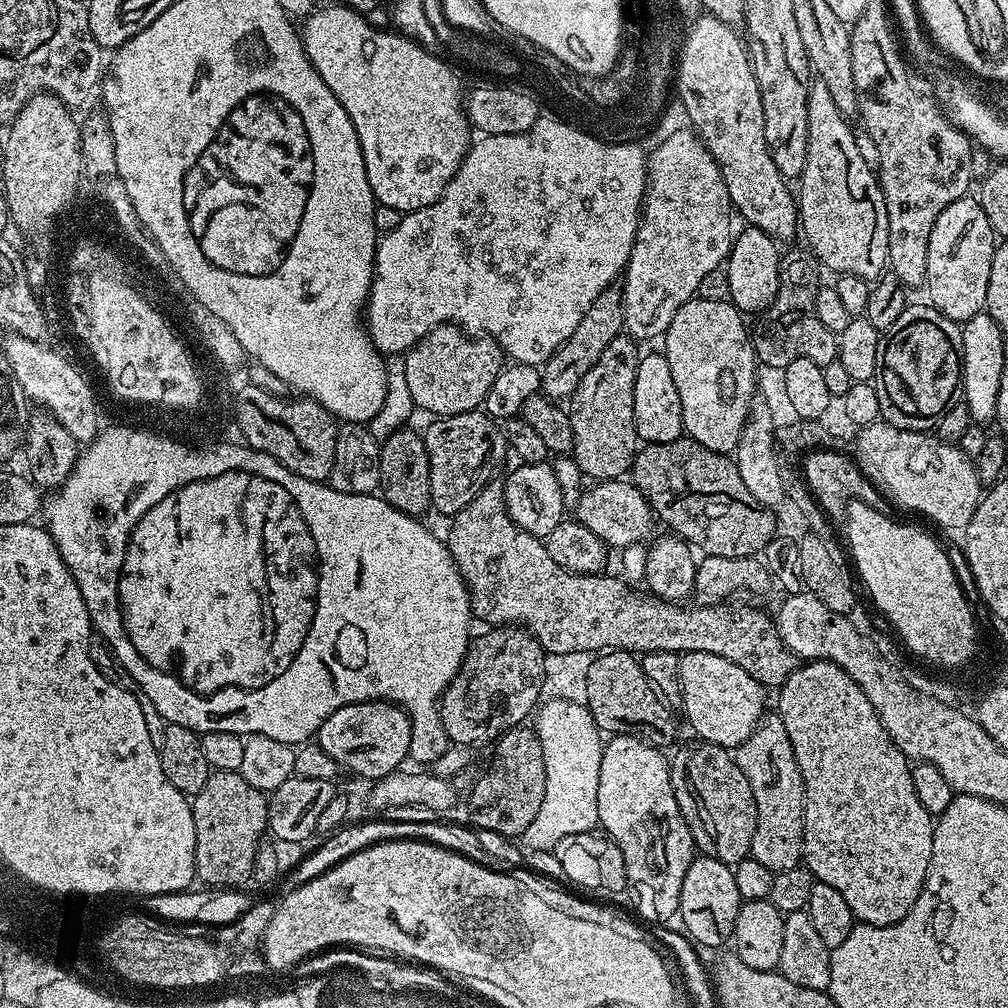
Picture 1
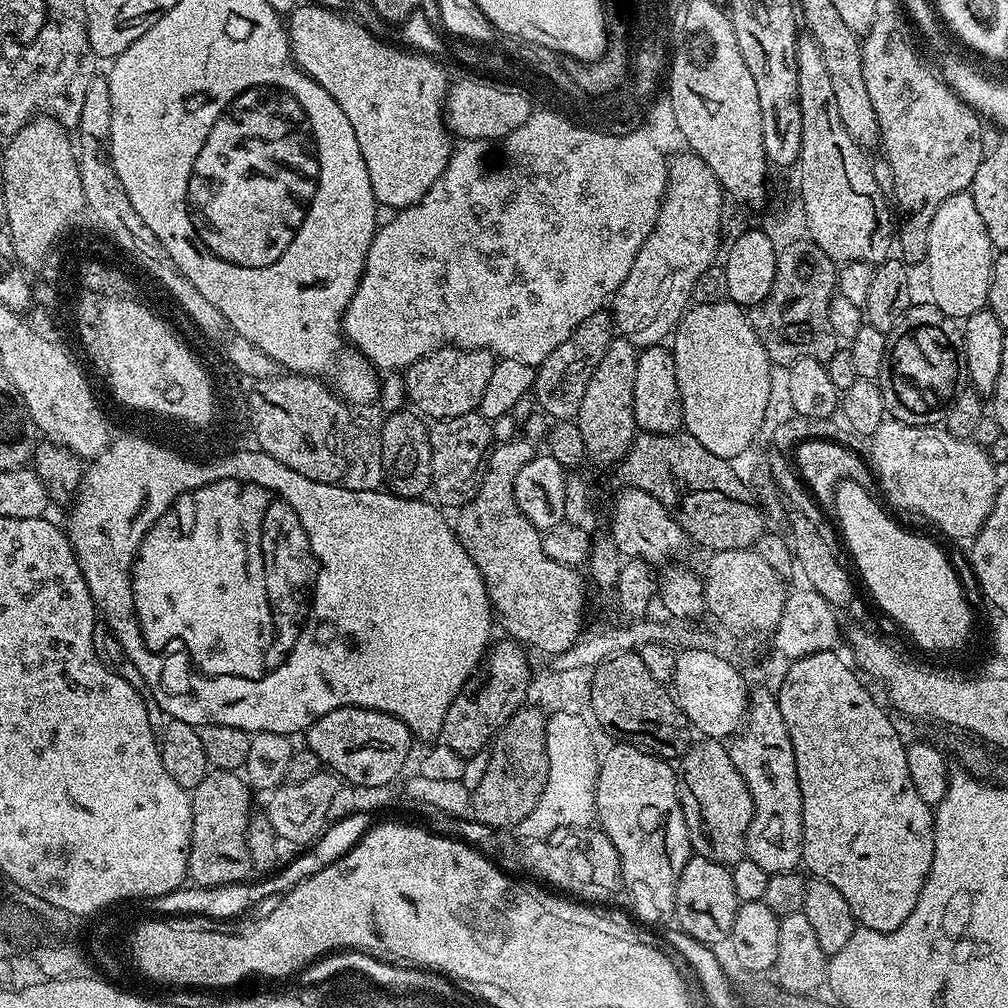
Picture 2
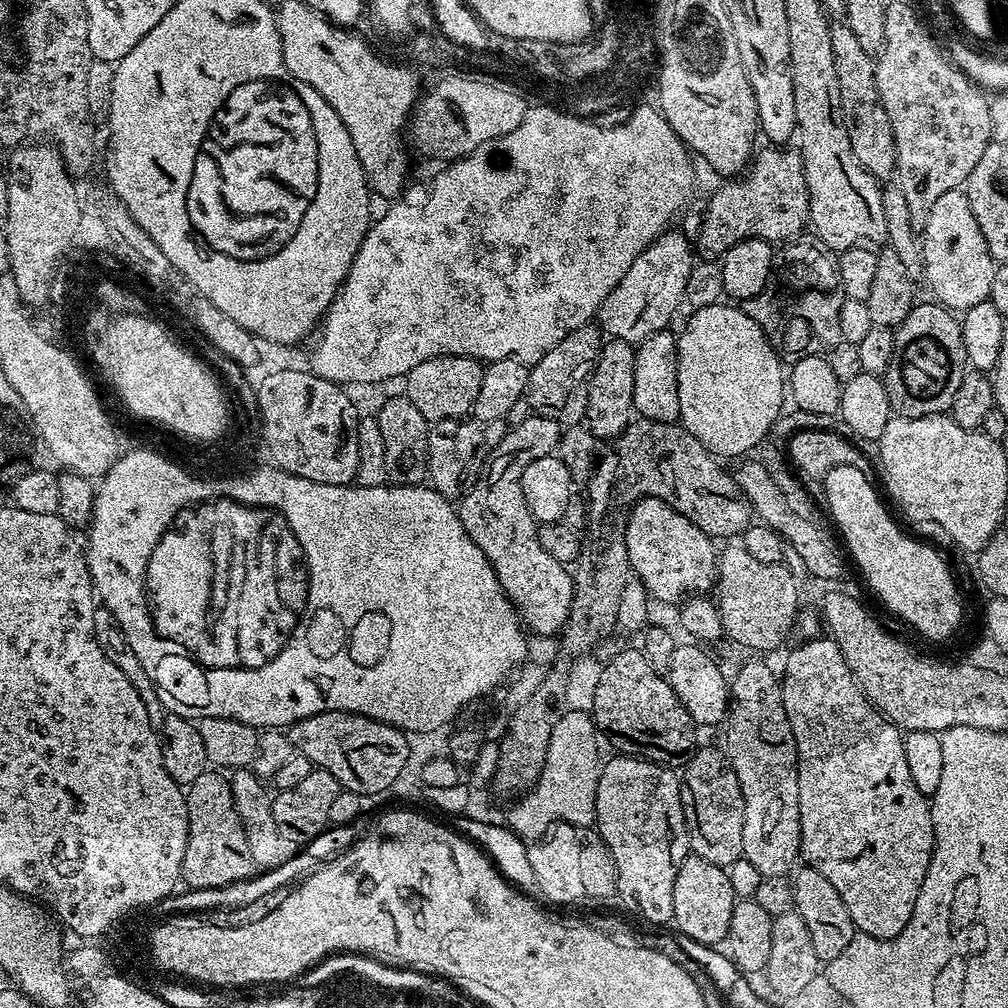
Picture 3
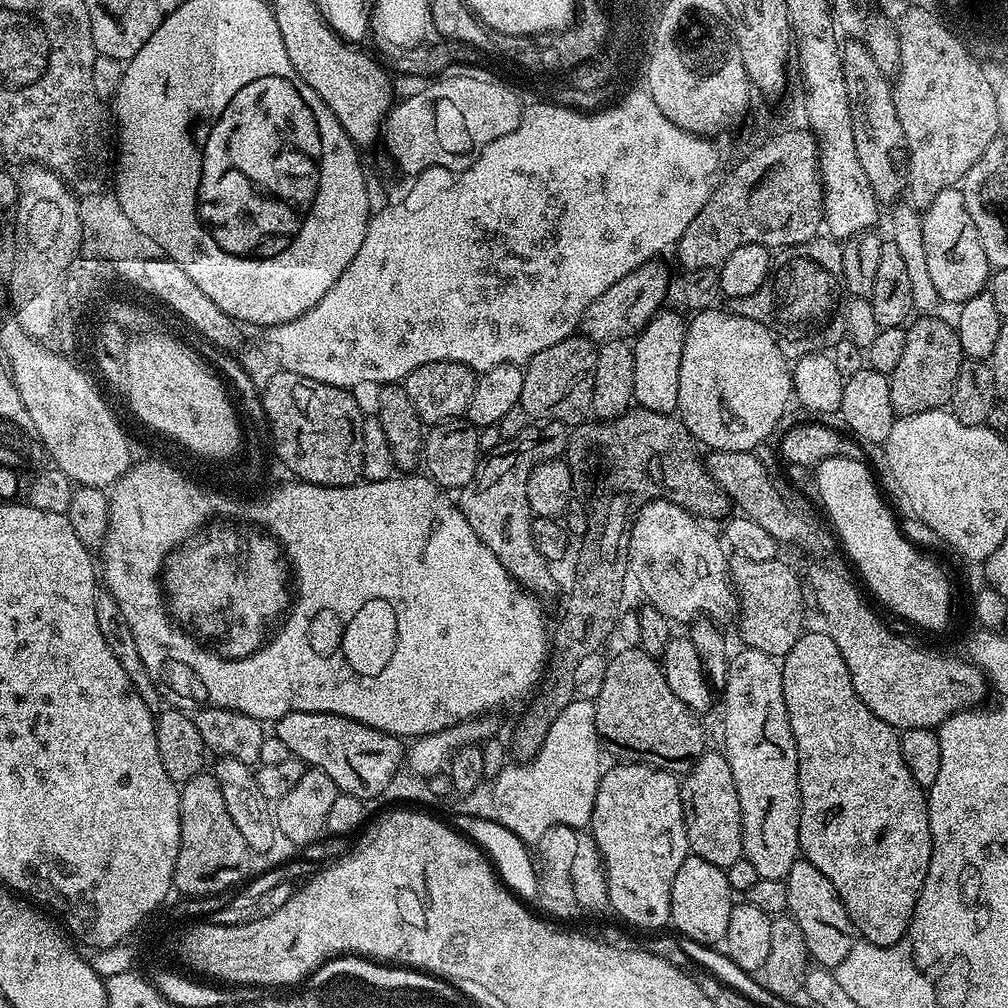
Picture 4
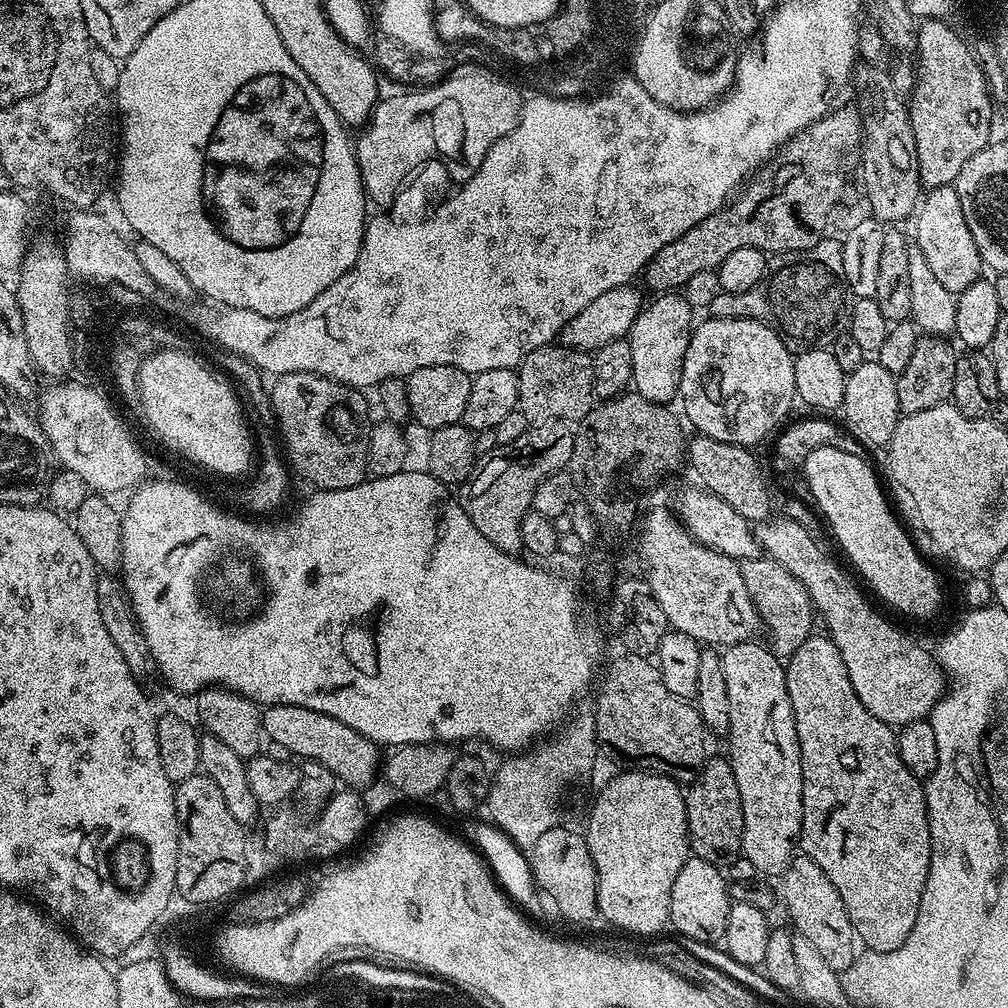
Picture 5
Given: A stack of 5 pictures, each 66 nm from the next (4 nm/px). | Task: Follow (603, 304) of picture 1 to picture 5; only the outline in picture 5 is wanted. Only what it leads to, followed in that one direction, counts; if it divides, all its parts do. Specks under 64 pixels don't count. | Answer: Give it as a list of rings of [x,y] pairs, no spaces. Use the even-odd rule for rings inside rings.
[[[549,346],[530,353],[517,371],[520,391],[519,411],[524,411],[528,422],[545,420],[566,420],[579,422],[594,407],[596,383],[594,382],[593,357],[576,348]]]

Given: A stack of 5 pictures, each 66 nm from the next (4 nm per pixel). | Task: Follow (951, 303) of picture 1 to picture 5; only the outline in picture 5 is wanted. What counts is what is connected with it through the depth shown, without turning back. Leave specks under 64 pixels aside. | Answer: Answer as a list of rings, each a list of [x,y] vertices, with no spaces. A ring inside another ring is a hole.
[[[952,184],[946,186],[938,186],[937,188],[927,189],[926,195],[921,199],[918,205],[918,211],[915,213],[914,221],[916,220],[916,240],[914,236],[915,247],[922,250],[922,254],[926,258],[930,270],[938,278],[938,282],[942,282],[942,286],[946,286],[946,290],[950,290],[953,294],[965,292],[968,287],[982,276],[982,261],[978,254],[978,246],[974,246],[974,234],[970,234],[970,226],[966,226],[966,214],[962,214],[962,202],[958,198],[958,190]]]

